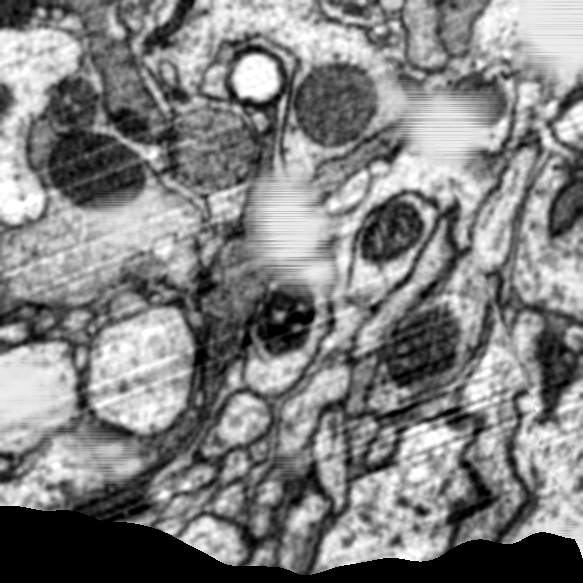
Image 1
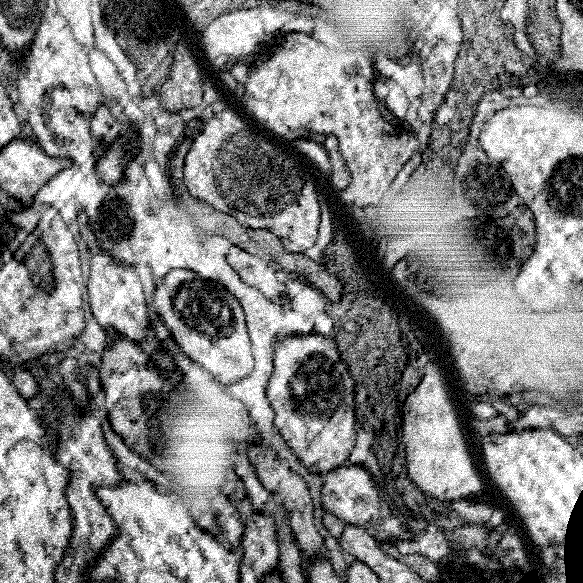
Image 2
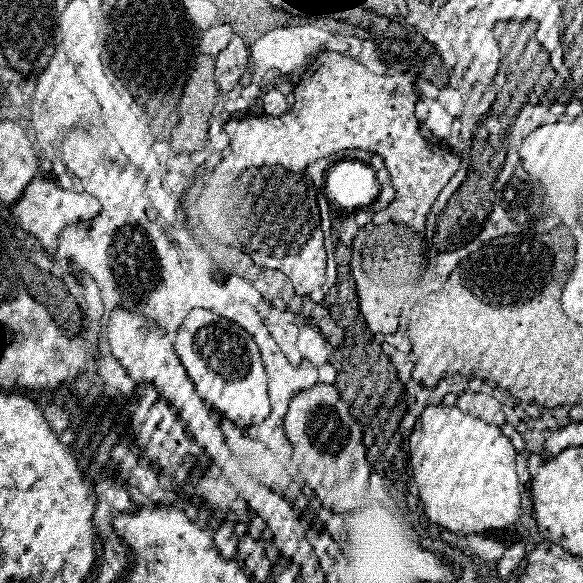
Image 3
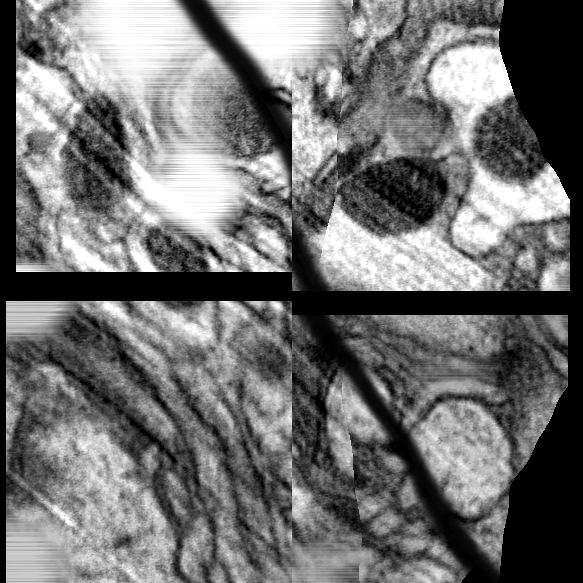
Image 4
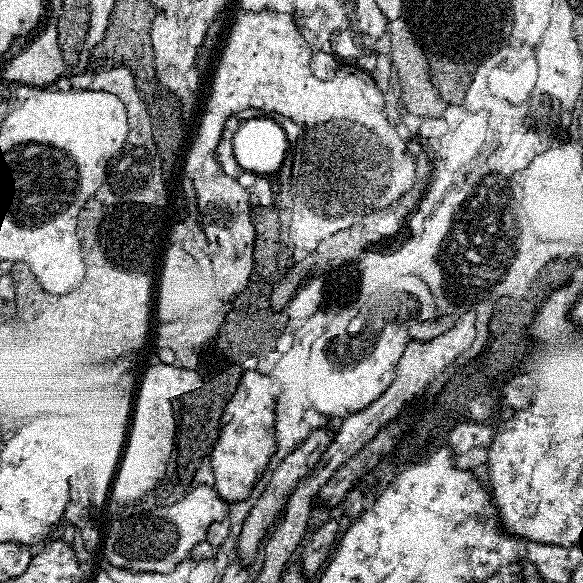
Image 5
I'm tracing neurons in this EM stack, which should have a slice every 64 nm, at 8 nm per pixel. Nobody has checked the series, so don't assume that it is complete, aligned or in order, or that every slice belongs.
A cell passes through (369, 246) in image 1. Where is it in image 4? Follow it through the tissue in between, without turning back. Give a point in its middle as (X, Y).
(174, 305)

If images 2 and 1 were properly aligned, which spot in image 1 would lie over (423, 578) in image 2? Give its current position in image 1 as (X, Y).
(168, 507)

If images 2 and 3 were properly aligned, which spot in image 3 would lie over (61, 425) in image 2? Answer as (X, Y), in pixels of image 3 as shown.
(86, 458)

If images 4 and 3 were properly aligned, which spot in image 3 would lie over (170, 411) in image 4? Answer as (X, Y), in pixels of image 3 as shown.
(237, 488)

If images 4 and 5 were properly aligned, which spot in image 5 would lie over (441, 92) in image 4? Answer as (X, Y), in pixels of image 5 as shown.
(114, 140)

